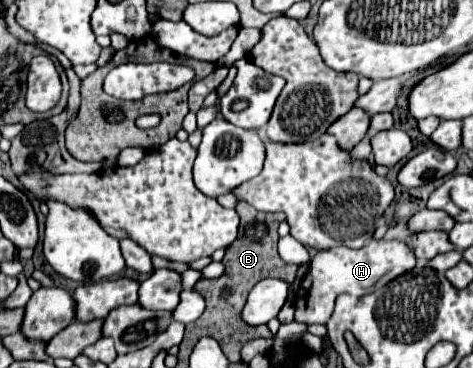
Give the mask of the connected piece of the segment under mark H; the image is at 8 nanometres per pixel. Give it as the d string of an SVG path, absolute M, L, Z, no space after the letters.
M371 240L359 250L351 250L345 246L319 250L311 260L311 272L303 278L297 292L295 320L305 324L327 324L335 306L335 298L339 294L347 292L351 296L365 296L413 268L415 254L405 240Z

